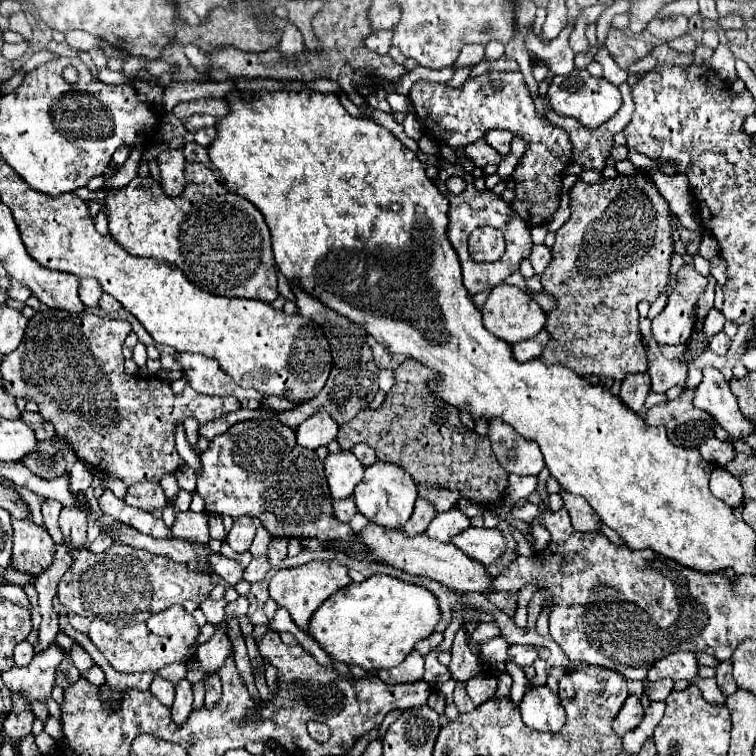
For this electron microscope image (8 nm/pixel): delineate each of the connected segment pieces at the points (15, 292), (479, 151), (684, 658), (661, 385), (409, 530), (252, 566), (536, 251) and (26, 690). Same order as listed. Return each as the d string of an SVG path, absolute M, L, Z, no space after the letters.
M11 281L9 297L13 297L13 299L19 299L19 301L27 301L27 299L31 297L31 291L29 291L25 285L21 285L19 281Z
M479 139L477 143L469 145L467 151L469 151L469 157L475 161L475 165L477 165L479 169L483 169L487 163L499 165L499 163L503 161L503 155L499 155L489 143L485 143L485 139Z
M671 653L649 669L647 679L659 681L669 677L673 681L693 681L697 677L697 667L695 653Z
M649 335L643 337L645 353L649 359L649 375L651 375L651 389L657 393L665 393L669 387L685 387L687 381L687 363L685 361L667 361L661 355L657 341Z
M417 499L417 503L415 503L415 511L413 511L411 519L401 527L403 533L405 533L407 537L415 537L415 535L425 533L427 525L429 525L429 521L435 517L435 513L437 513L437 511L435 511L427 501Z
M255 557L255 559L249 563L249 567L245 569L243 579L247 579L249 583L261 581L261 579L265 579L265 575L269 573L269 569L271 569L271 565L269 565L269 561L267 561L265 557Z
M545 243L535 245L535 247L533 247L533 253L531 253L529 259L531 259L531 263L533 263L535 273L541 275L541 273L549 267L549 263L551 263L551 249L549 249Z
M51 645L45 651L37 653L27 667L13 667L11 671L5 671L1 675L3 683L9 691L23 695L29 703L47 701L55 685L55 669L63 657L65 653Z

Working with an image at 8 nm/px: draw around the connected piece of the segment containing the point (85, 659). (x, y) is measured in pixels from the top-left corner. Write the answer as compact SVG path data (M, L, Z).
M75 645L75 647L69 651L69 655L71 655L71 661L75 663L75 667L77 667L81 673L87 673L87 671L95 665L95 661L91 659L91 655L89 655L81 645Z

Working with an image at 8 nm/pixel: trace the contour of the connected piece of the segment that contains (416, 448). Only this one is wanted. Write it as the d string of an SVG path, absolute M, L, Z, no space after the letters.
M405 359L395 369L395 383L387 393L385 405L377 411L361 411L353 421L341 425L337 443L343 451L351 451L357 443L367 443L375 449L377 459L405 467L417 485L439 485L479 505L503 501L507 471L495 459L489 439L465 429L459 419L459 409L437 401L437 397L425 389L431 377L433 373L427 371L427 367L415 359Z

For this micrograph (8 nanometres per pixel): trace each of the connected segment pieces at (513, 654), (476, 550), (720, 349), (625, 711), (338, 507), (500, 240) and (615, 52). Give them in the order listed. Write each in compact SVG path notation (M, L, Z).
M511 645L509 647L509 661L517 663L519 667L533 665L537 659L537 647L535 645Z
M467 527L463 533L455 535L451 543L455 543L465 555L481 561L483 565L491 565L507 551L507 539L497 527L495 529Z
M723 331L717 333L717 335L713 335L711 341L709 341L709 349L711 349L713 353L717 353L717 355L725 355L729 347L731 347L731 339L729 339Z
M635 695L627 697L625 705L621 707L619 715L613 721L613 731L617 735L625 735L627 731L633 731L641 723L643 715L645 715L645 711L643 711L643 707L639 703L639 697L635 697Z
M347 497L347 499L341 499L341 501L333 501L333 513L335 513L335 517L339 521L349 523L353 519L353 515L357 513L355 499L353 497Z
M489 226L478 227L468 238L468 249L475 261L497 261L505 252L503 232Z
M615 27L609 29L605 45L611 51L611 55L615 57L615 61L617 61L619 67L629 67L635 59L641 59L641 57L649 55L651 49L653 49L651 43L625 37L623 31L617 31Z

